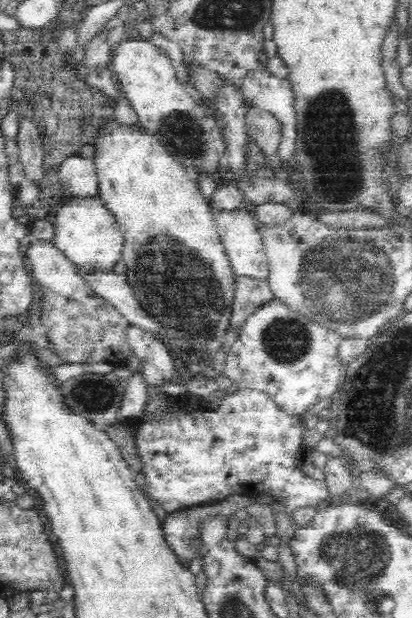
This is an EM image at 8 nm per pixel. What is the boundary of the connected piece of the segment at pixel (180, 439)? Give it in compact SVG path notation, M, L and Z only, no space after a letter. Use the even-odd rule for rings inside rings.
M129 324L127 340L132 346L133 355L144 360L143 377L147 378L150 398L146 413L149 419L140 427L135 437L135 447L141 462L141 472L144 474L143 493L157 505L174 513L182 508L196 508L200 505L213 504L232 494L246 494L257 497L262 491L269 491L274 499L281 499L286 505L285 512L290 515L297 507L318 507L327 499L329 491L324 480L313 479L306 475L299 465L297 456L301 453L302 429L300 419L296 415L285 413L276 406L272 399L261 392L240 390L233 395L226 395L220 401L219 410L211 412L208 409L196 414L174 414L172 399L161 393L153 393L153 388L159 388L169 382L176 372L173 357L166 346L162 345L151 333L145 332L140 326Z

